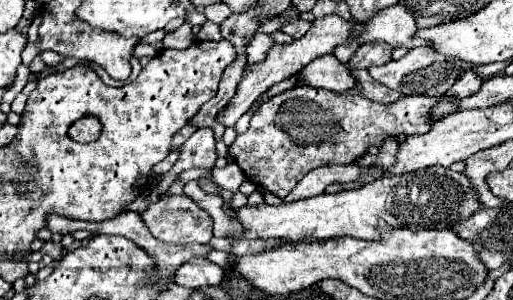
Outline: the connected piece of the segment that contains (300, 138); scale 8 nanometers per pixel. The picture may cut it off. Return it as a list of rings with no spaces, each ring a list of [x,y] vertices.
[[[302,84],[266,100],[252,116],[248,132],[238,134],[228,152],[236,160],[240,170],[248,176],[250,182],[266,188],[268,192],[280,198],[286,198],[292,192],[292,188],[298,184],[298,180],[318,166],[352,164],[360,156],[364,156],[372,146],[380,148],[388,136],[400,136],[400,134],[414,136],[414,134],[428,132],[430,108],[440,98],[442,96],[404,96],[394,104],[378,104],[354,92],[336,94],[324,88]]]

